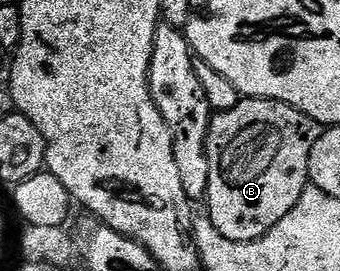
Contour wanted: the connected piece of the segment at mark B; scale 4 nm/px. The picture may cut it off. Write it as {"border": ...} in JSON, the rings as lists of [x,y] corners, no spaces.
{"border":[[[244,97],[238,105],[234,105],[234,109],[213,114],[206,145],[210,161],[206,214],[214,229],[230,241],[254,241],[270,233],[270,229],[274,229],[274,225],[278,225],[278,221],[282,221],[294,205],[298,205],[298,197],[302,197],[310,185],[308,166],[317,134],[317,124],[310,117],[276,99]]]}

